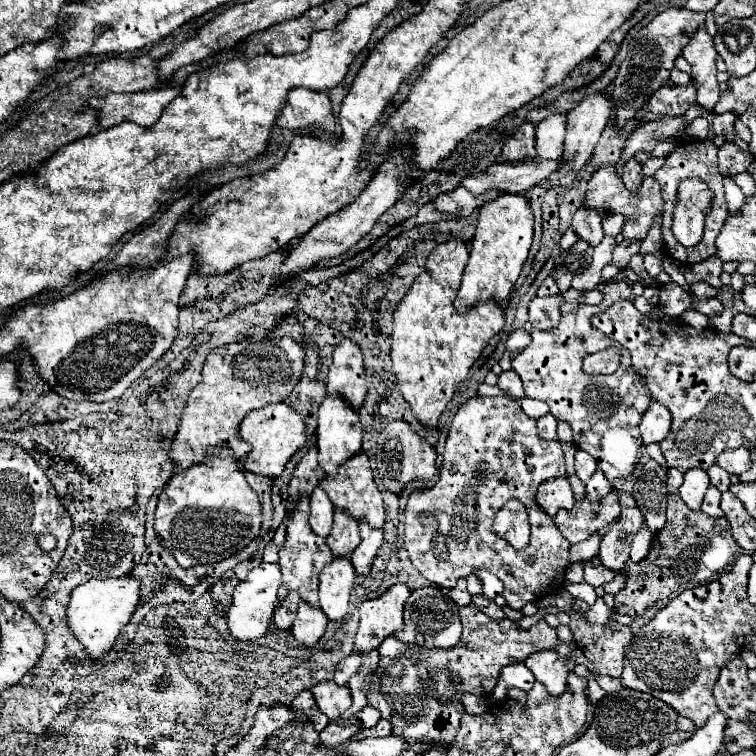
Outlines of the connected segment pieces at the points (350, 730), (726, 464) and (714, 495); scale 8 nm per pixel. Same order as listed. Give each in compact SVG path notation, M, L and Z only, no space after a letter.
M334 721L334 723L328 723L324 731L320 731L320 745L324 747L332 747L332 745L340 745L340 741L348 741L352 739L356 733L360 731L358 725L346 721L344 725Z
M726 449L716 457L716 465L726 469L730 475L740 475L742 471L750 469L750 449Z
M710 485L710 487L708 487L708 493L706 493L706 497L704 497L704 503L702 503L702 511L704 511L706 515L710 515L710 517L722 517L720 497L722 497L722 493L720 493L714 485Z

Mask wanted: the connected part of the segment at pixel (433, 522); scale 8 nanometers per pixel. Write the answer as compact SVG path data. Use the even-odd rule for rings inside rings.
M480 395L468 399L458 409L452 421L444 447L444 459L438 483L430 489L412 493L408 499L404 511L404 525L406 525L404 543L412 565L422 573L422 577L428 577L428 581L438 587L454 587L460 578L468 577L478 569L486 569L504 583L502 595L506 597L512 609L522 609L526 603L538 601L546 595L556 595L564 587L564 571L570 563L568 561L570 543L560 535L554 521L546 513L538 511L534 499L538 485L554 477L566 477L566 465L560 441L544 441L538 435L536 421L530 419L520 409L516 399L480 397ZM510 499L520 499L528 509L532 539L524 551L514 551L512 545L508 545L504 539L496 537L490 531L496 511L502 509L502 505Z

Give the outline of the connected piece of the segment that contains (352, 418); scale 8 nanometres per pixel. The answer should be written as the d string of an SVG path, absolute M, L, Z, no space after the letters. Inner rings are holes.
M330 395L324 399L324 403L318 409L318 429L316 429L316 447L318 447L318 461L320 467L328 477L336 477L338 467L348 461L350 457L360 453L362 447L362 427L360 417L354 409L348 409L348 403L344 403L340 397Z

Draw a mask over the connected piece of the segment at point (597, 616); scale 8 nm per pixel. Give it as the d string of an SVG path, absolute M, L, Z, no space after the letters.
M598 597L596 599L596 603L584 613L586 617L588 617L588 621L596 621L596 623L604 623L608 617L612 617L614 615L614 611L604 603L604 599L602 597Z

